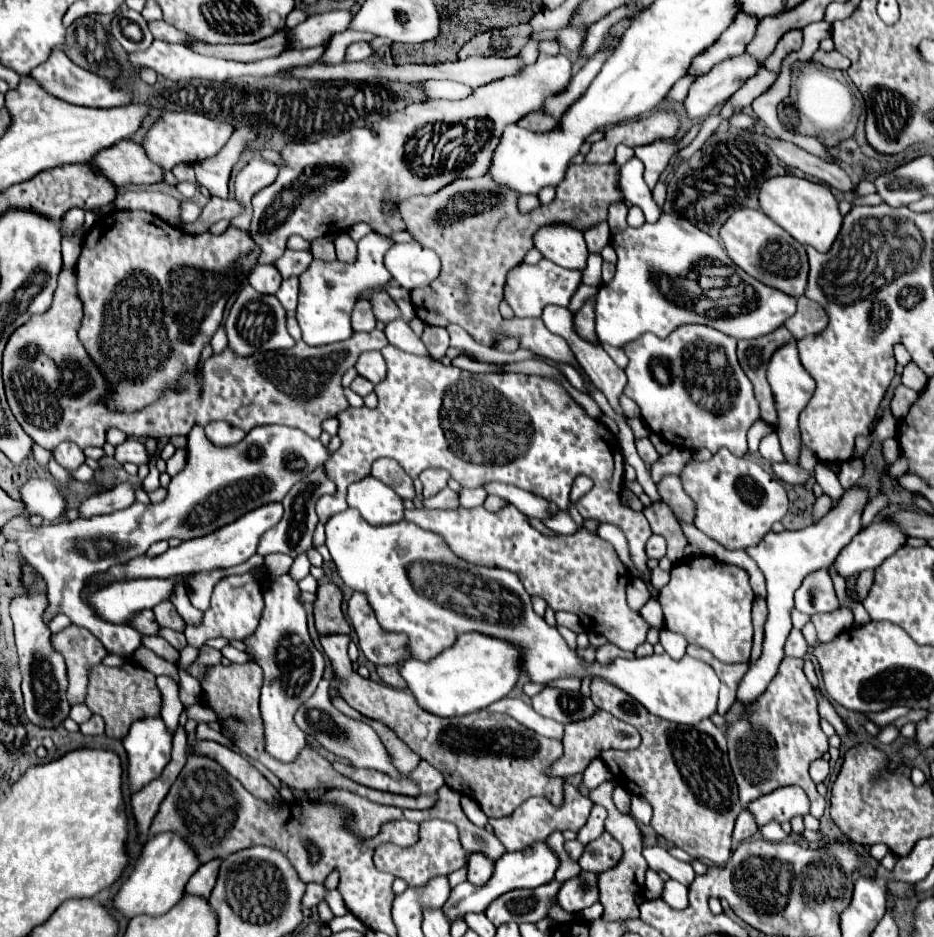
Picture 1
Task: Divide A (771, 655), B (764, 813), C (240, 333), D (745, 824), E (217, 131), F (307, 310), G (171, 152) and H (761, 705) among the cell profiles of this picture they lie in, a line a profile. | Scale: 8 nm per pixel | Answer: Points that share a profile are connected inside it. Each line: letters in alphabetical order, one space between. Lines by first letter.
A
B
C
D
E G
F
H

